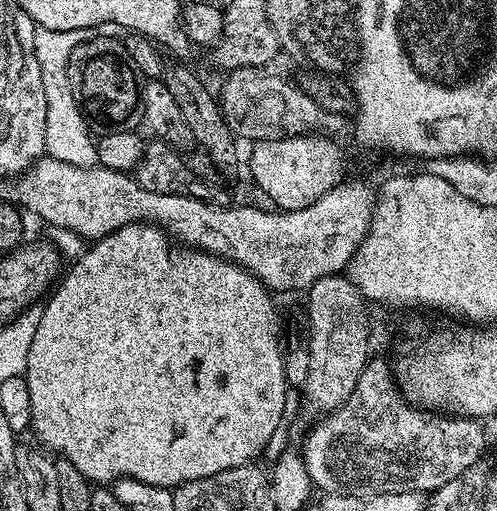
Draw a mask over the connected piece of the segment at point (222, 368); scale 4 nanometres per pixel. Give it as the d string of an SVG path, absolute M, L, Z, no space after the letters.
M146 222L126 224L113 234L102 236L86 250L83 250L72 264L75 265L68 272L66 269L62 273L61 279L54 285L50 295L46 297L46 300L48 299L47 304L42 305L41 320L37 325L33 344L29 349L25 375L29 386L29 406L31 407L30 431L35 432L36 438L40 440L38 443L44 449L54 453L56 457L73 462L73 466L77 466L77 470L81 470L81 474L85 474L85 478L95 486L107 486L121 479L122 476L132 476L137 478L139 482L149 482L149 486L161 486L162 488L174 490L185 482L193 482L197 478L209 478L209 474L221 474L221 470L229 470L242 464L252 463L256 459L254 456L274 438L275 431L278 430L279 423L283 420L283 411L287 408L287 368L283 365L283 352L279 349L279 312L275 309L276 297L255 275L245 271L241 265L235 264L232 260L223 260L220 256L215 256L211 252L201 252L197 248L188 248L186 244L172 239L164 229Z

